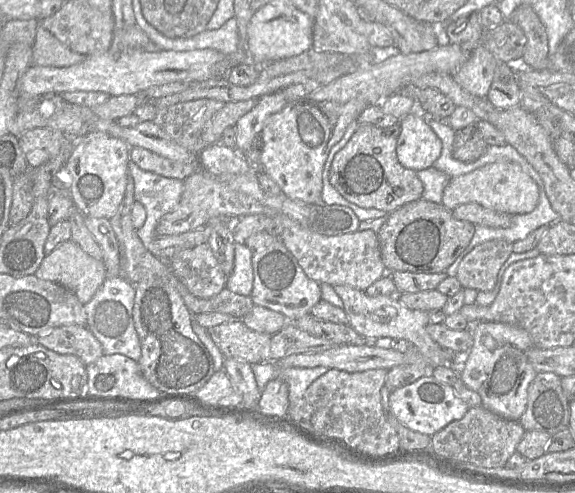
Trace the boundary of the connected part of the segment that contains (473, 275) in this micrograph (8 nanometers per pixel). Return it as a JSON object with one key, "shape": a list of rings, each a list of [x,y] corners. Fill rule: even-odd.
{"shape":[[[491,240],[475,246],[460,262],[456,277],[462,289],[491,291],[500,268],[513,252],[513,243]]]}

